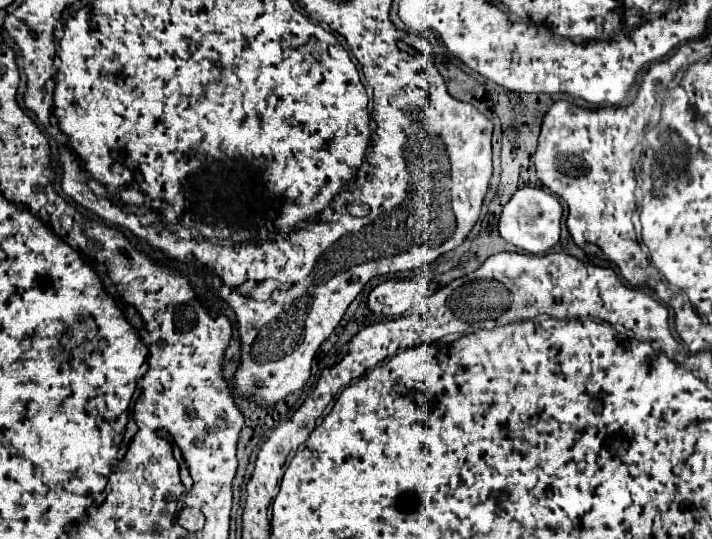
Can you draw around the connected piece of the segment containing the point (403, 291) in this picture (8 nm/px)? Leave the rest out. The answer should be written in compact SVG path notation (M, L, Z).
M386 281L368 295L368 309L380 317L400 317L412 305L414 287L410 281Z

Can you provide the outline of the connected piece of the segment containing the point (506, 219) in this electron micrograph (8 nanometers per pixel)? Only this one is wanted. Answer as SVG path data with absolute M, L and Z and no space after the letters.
M522 187L514 193L514 197L504 207L500 221L498 221L498 231L500 231L502 239L506 239L508 243L512 243L528 253L542 255L558 243L560 219L562 219L562 205L558 203L558 199L554 195L550 195L538 187Z

